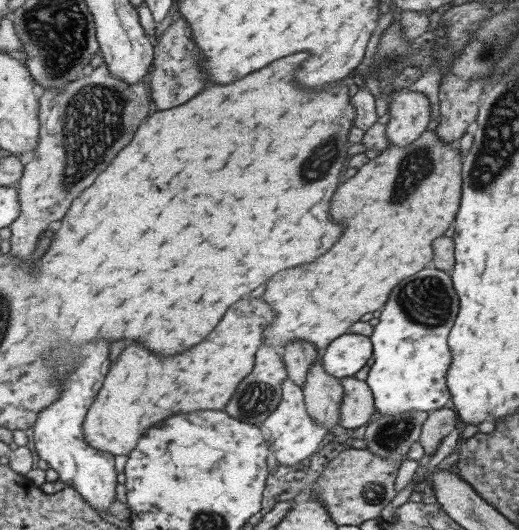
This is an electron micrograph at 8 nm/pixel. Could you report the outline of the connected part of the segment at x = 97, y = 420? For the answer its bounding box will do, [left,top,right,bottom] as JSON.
[83,299,275,456]

